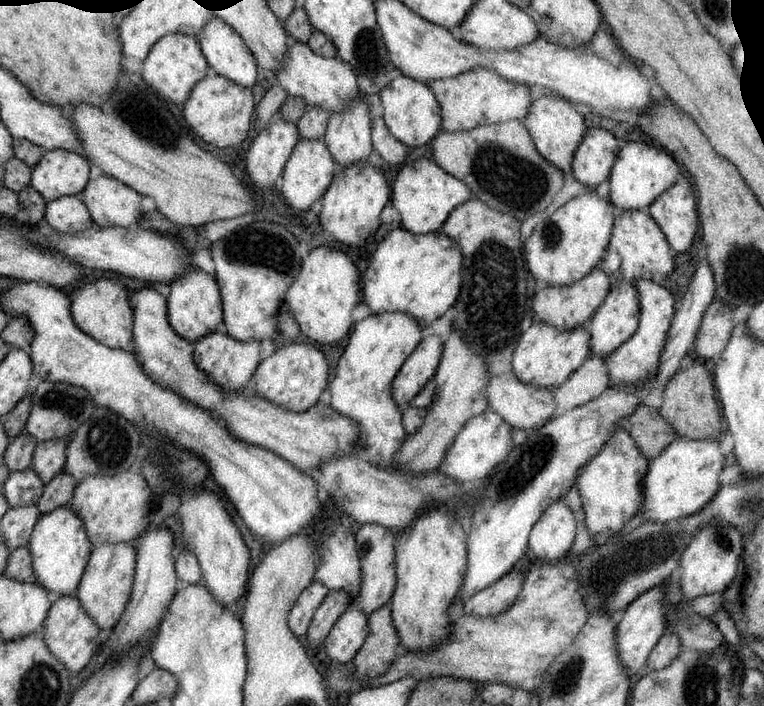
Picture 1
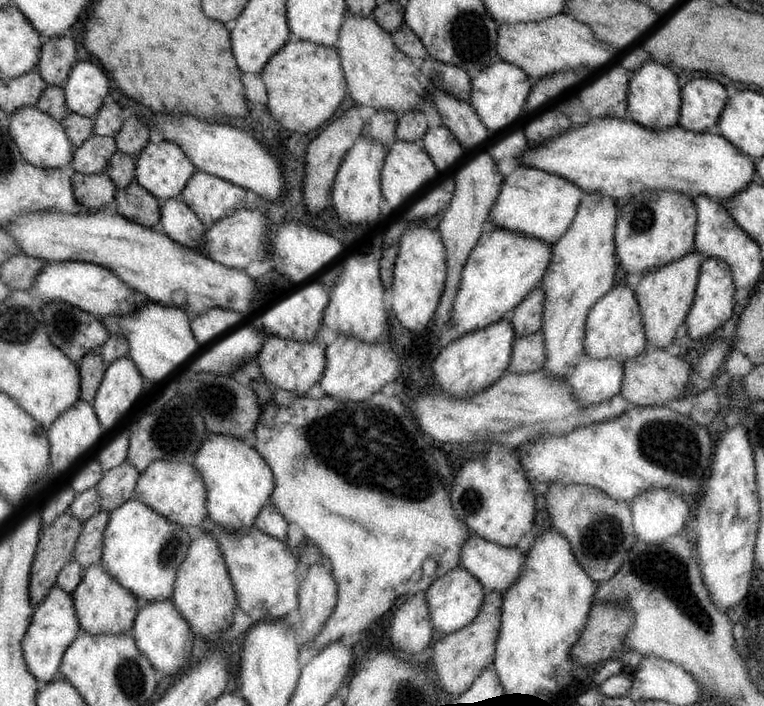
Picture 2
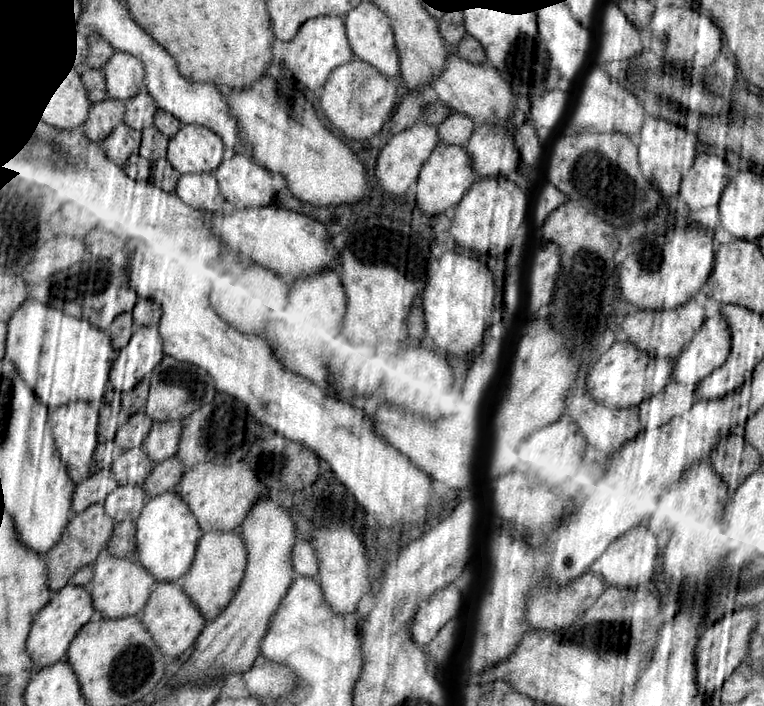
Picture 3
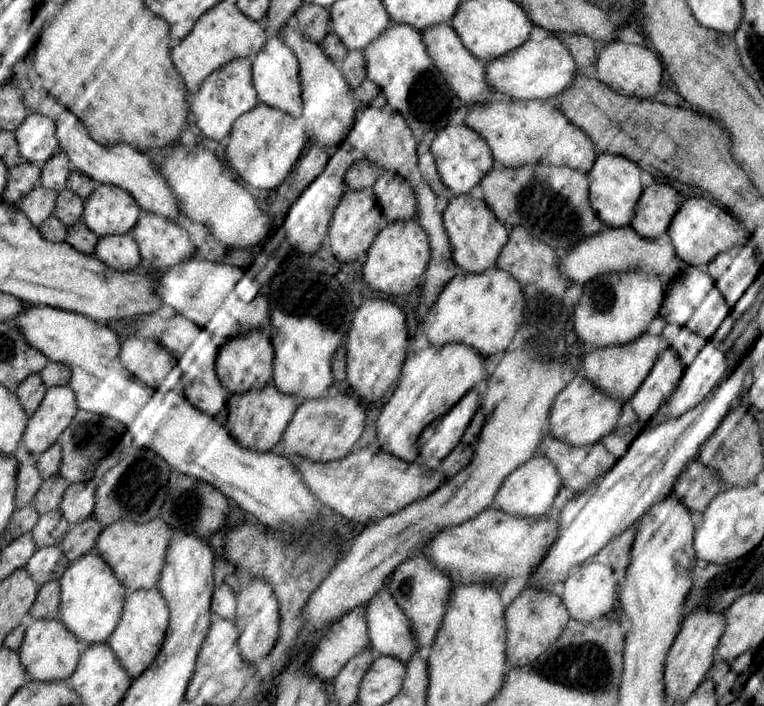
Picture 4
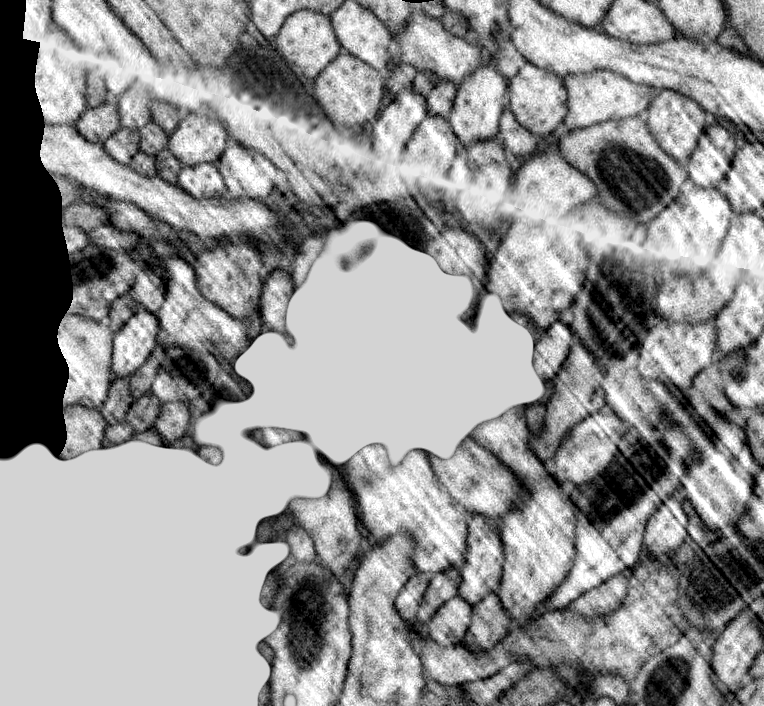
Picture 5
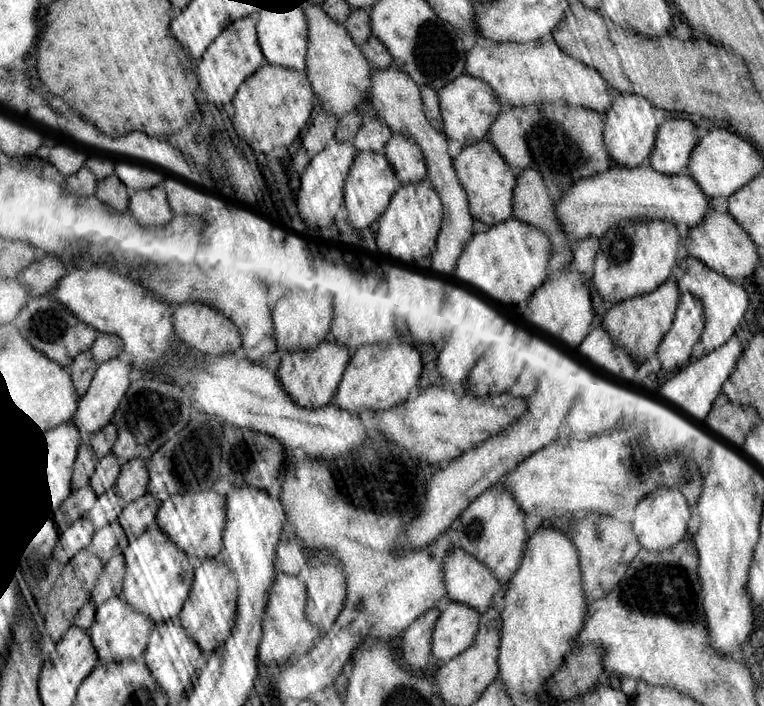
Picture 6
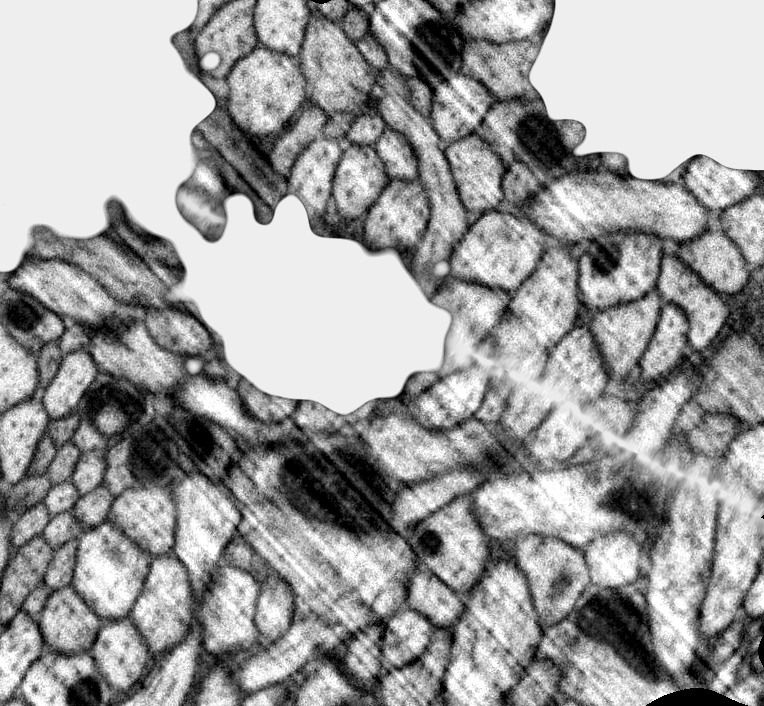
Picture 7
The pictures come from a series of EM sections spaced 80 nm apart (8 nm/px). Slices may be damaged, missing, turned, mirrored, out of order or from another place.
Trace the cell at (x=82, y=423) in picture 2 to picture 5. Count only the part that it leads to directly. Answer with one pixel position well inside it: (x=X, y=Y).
(x=78, y=432)

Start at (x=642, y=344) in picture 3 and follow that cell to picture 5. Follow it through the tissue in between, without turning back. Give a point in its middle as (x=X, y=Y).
(x=690, y=302)

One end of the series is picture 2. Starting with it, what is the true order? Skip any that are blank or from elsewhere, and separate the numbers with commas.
2, 7, 6, 4, 3, 1, 5

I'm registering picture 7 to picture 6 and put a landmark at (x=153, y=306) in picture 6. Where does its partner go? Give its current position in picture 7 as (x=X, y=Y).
(x=122, y=300)

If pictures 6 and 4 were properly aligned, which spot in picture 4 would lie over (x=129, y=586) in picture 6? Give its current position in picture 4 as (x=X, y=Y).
(x=60, y=615)

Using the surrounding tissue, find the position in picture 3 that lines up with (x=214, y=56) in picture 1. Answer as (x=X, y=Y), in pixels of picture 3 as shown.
(x=360, y=45)

